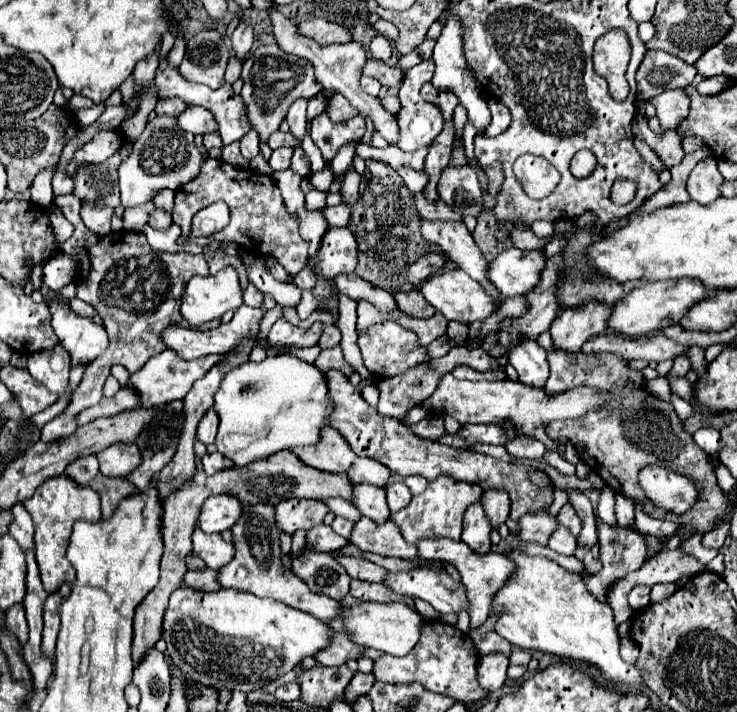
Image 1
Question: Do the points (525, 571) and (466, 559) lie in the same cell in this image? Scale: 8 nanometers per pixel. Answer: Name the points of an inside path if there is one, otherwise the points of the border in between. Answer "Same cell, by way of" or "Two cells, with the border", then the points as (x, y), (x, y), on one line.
Two cells, with the border (491, 611), (493, 597), (496, 597), (497, 591), (500, 591), (501, 587), (504, 587), (505, 583), (516, 572), (516, 563), (505, 553)

